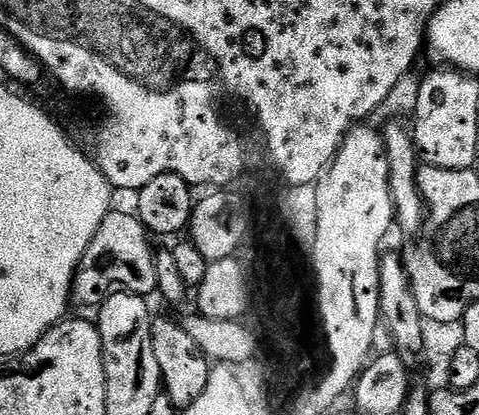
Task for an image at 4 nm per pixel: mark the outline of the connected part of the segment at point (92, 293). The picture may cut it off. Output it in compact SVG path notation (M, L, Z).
M111 212L103 220L99 232L94 236L89 251L81 257L71 291L72 297L86 302L92 308L100 307L111 292L149 296L157 290L157 261L153 256L151 235L136 213L117 214Z

